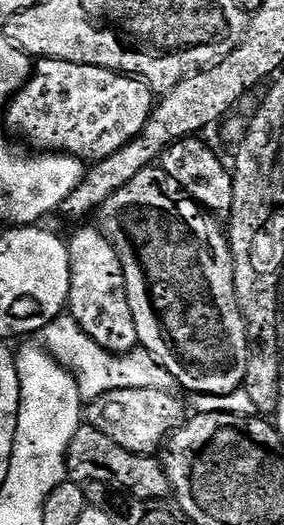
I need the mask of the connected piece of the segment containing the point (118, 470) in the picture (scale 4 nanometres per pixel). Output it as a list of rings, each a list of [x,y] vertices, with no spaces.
[[[88,424],[80,425],[79,431],[67,449],[67,474],[70,481],[86,484],[99,481],[104,488],[111,486],[115,490],[124,490],[124,495],[135,500],[163,500],[172,493],[171,482],[167,479],[167,472],[158,457],[145,454],[134,454],[121,444],[117,444],[101,428],[95,430]]]

